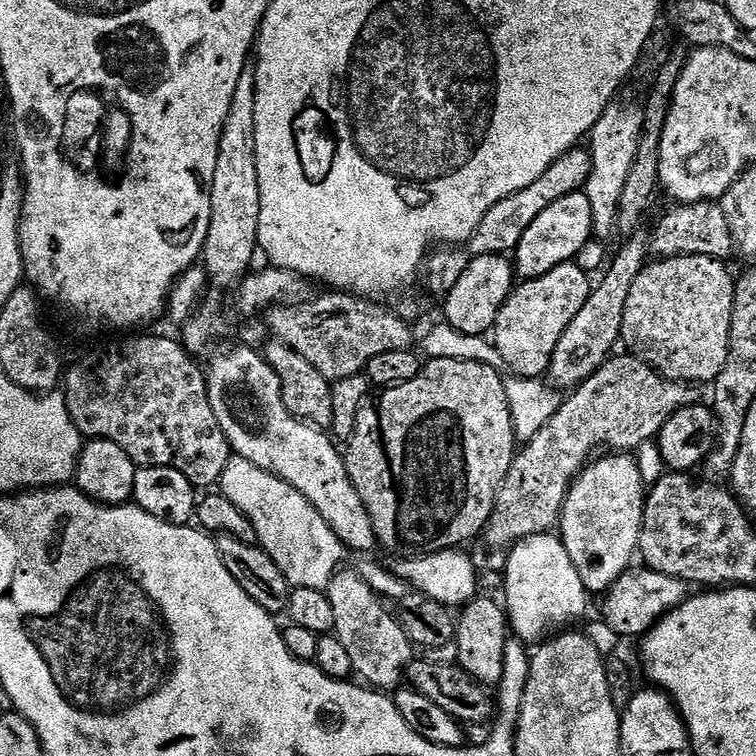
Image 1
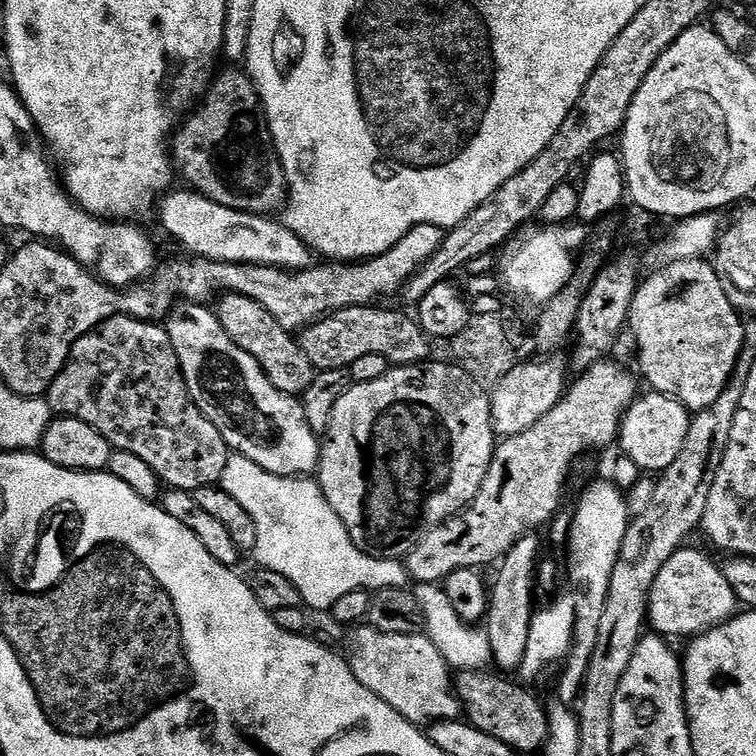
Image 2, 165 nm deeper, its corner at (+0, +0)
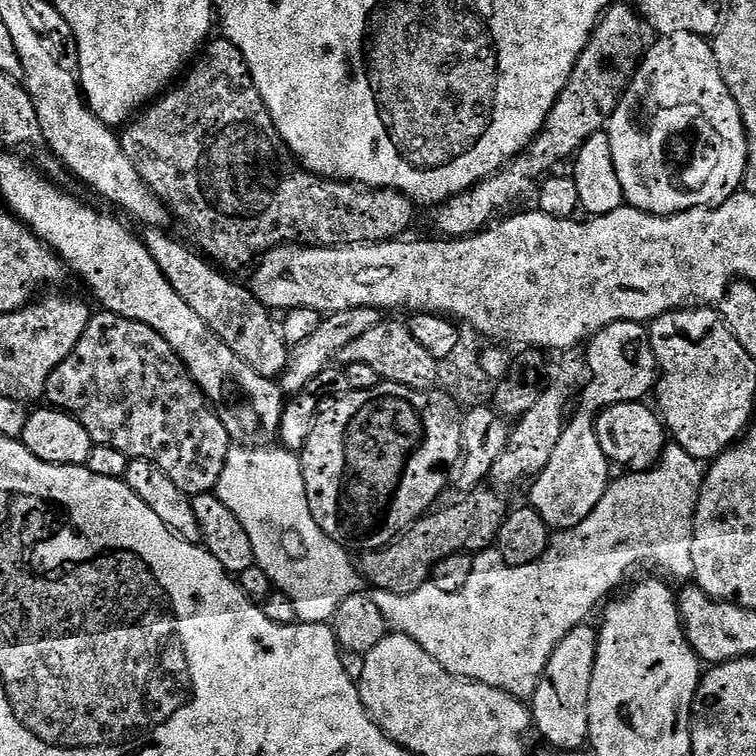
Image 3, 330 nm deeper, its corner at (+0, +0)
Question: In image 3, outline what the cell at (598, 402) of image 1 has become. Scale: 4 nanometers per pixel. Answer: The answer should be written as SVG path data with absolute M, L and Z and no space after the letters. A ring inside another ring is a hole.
M482 491L465 495L461 504L452 504L441 512L428 512L388 544L361 551L360 560L358 556L361 577L382 592L413 592L429 583L433 566L442 558L455 552L475 554L489 547L500 533L506 507L494 493Z

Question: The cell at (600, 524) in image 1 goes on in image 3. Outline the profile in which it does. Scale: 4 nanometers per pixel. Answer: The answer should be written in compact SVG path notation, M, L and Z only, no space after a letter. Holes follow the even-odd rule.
M581 626L570 630L562 642L550 654L546 670L538 682L530 701L530 711L535 731L556 752L578 751L589 743L588 739L588 695L592 677L592 660L596 656L595 627Z

